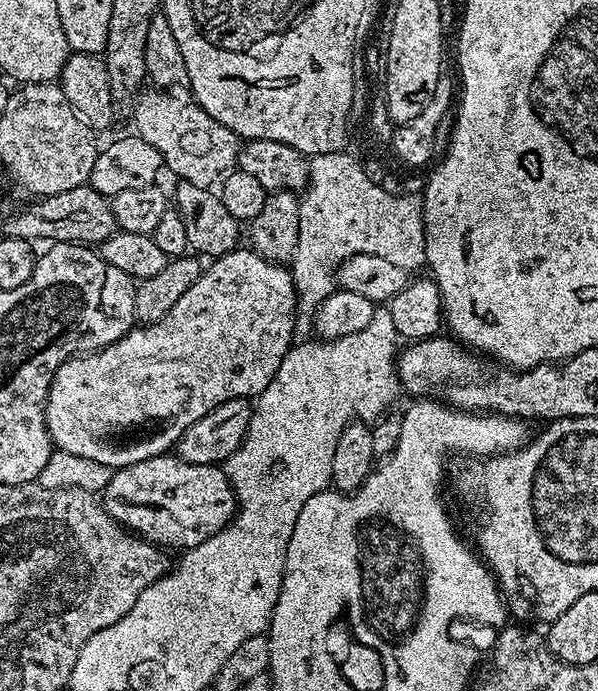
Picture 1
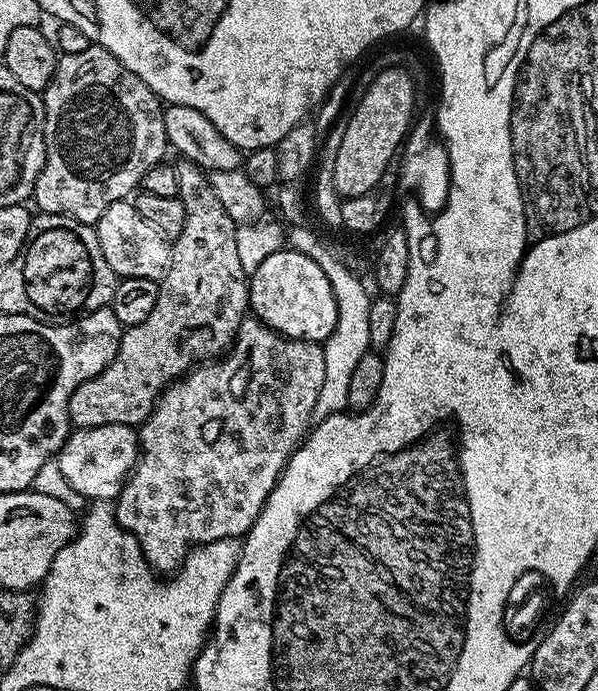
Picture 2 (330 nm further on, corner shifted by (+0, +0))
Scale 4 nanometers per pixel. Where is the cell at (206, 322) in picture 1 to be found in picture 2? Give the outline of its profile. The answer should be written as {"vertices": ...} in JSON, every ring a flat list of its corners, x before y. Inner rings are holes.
{"vertices":[[291,250,270,254,270,258,250,274,250,308,255,319,290,340,323,342,334,330,338,318,334,290,322,266,306,258,306,254]]}

